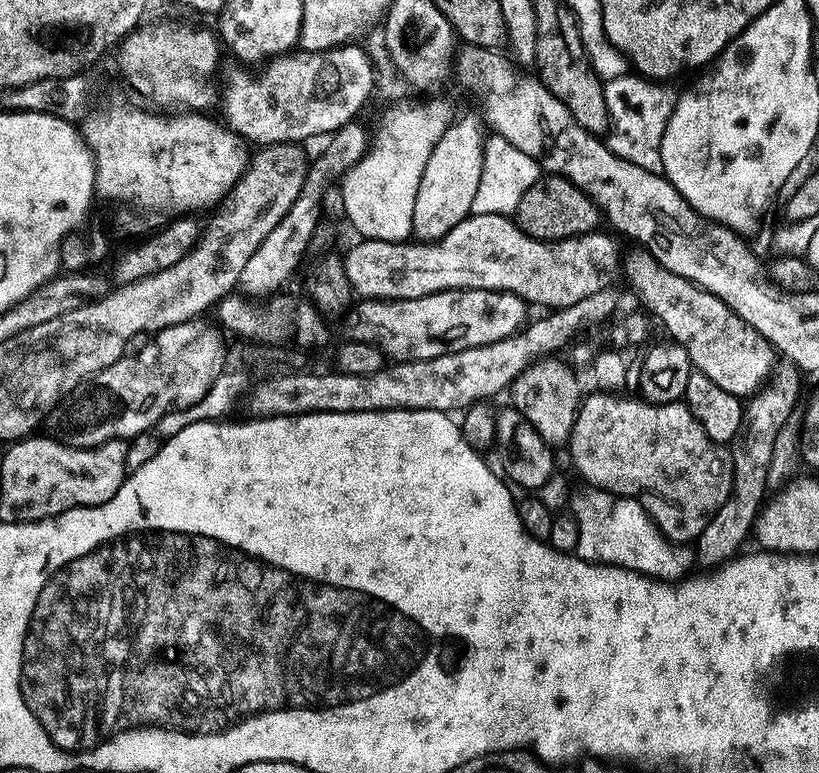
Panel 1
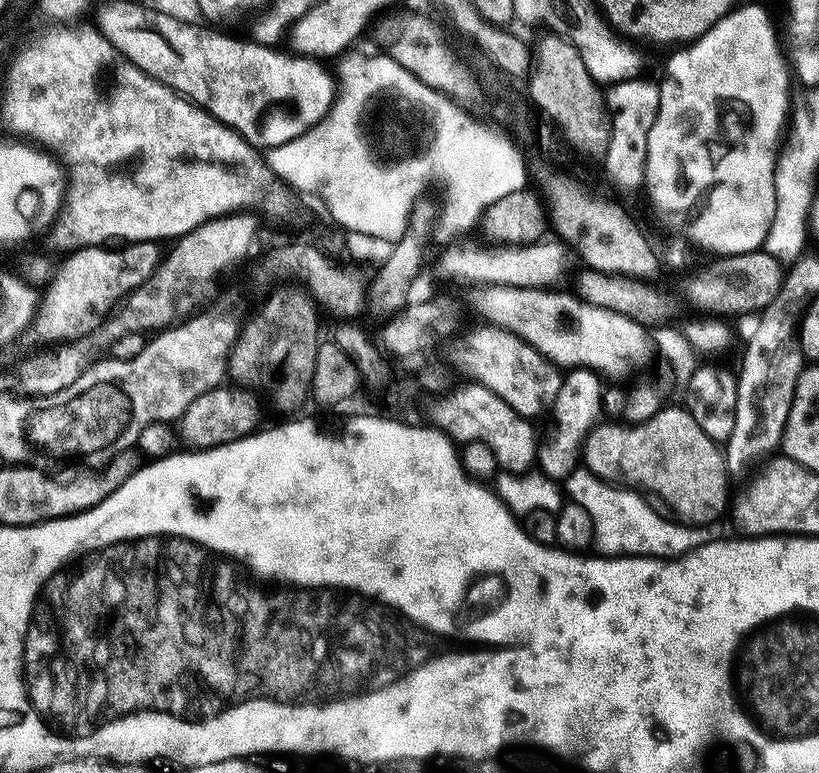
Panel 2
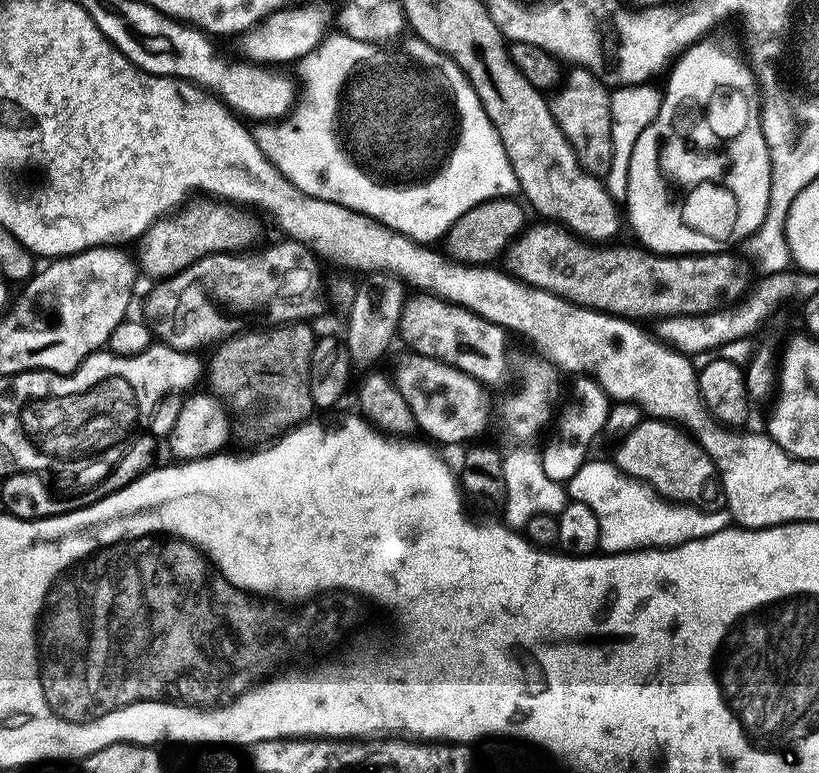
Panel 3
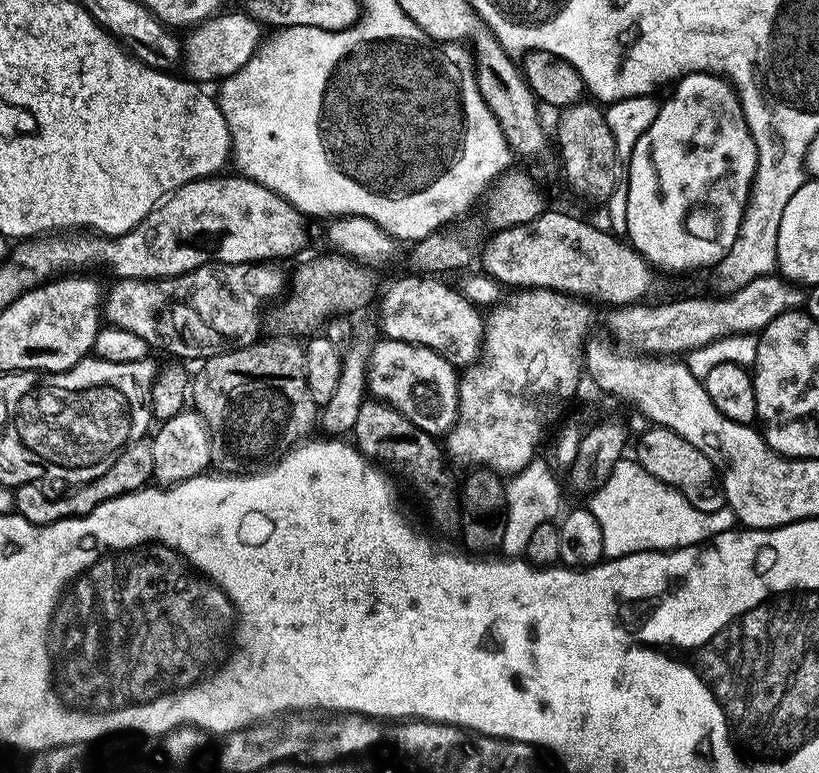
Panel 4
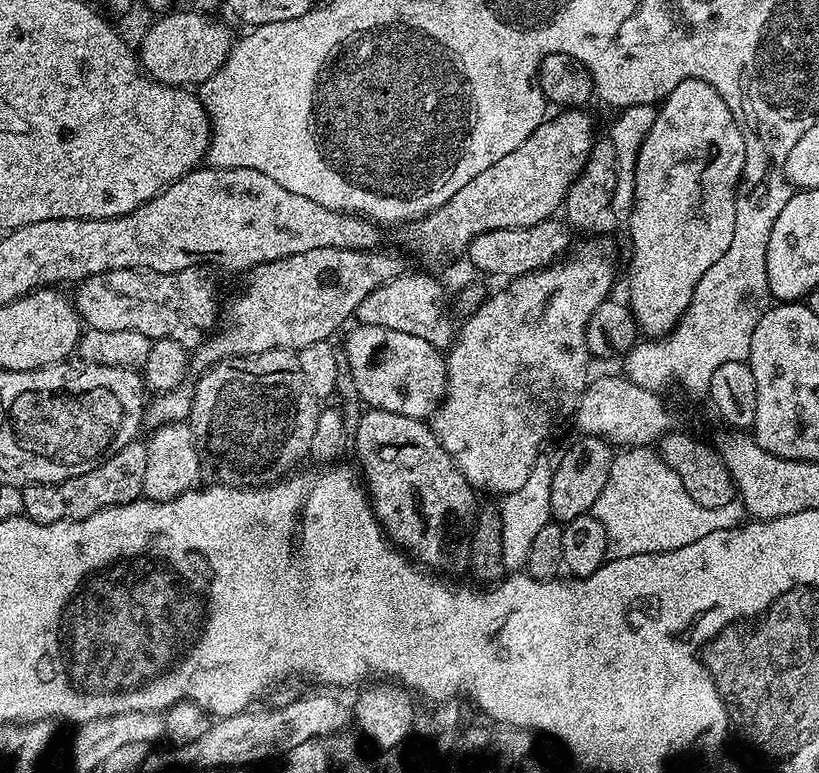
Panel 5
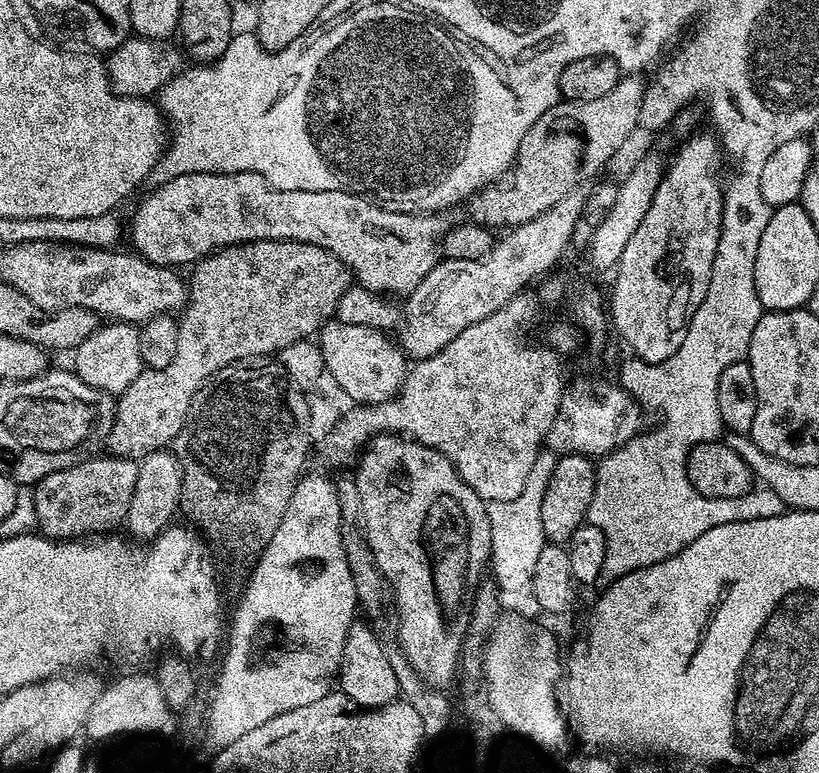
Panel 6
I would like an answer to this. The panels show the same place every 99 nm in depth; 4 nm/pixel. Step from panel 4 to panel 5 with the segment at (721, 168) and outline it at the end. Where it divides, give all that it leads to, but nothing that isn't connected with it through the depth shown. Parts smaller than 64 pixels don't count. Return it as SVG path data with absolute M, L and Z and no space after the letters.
M683 80L674 86L668 99L659 105L654 126L650 126L650 134L646 134L646 142L642 142L642 150L638 154L636 163L636 197L632 203L632 215L626 221L628 232L632 235L632 269L628 272L628 298L626 304L631 309L636 321L637 329L644 332L648 338L663 338L675 329L676 325L684 318L684 311L690 306L694 290L698 282L702 282L702 274L726 254L730 246L730 238L734 238L734 206L736 205L736 190L740 186L740 176L744 173L746 162L746 142L742 138L742 130L726 102L718 94L714 86L701 80Z

